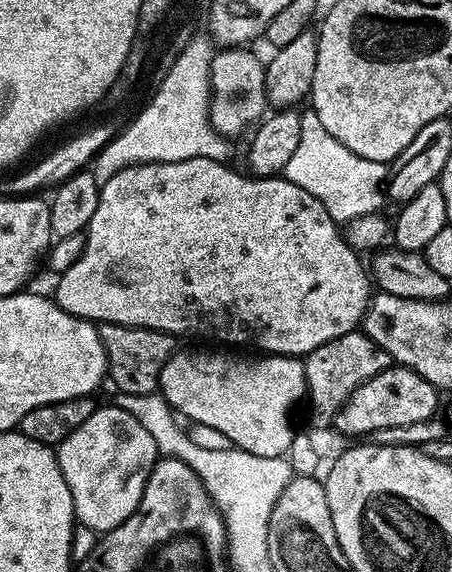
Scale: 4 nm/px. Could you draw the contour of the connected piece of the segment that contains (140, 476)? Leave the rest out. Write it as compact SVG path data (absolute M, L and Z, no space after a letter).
M110 403L103 409L102 406L95 408L94 413L88 415L88 419L84 419L84 423L76 427L76 431L72 431L72 435L65 437L56 446L56 452L64 483L68 483L68 491L72 491L72 507L77 524L88 527L99 535L108 534L120 527L120 523L124 523L124 519L128 519L128 515L136 511L144 495L148 475L154 470L154 463L160 457L152 435L148 435L148 430L136 423L136 419L132 419L132 415L128 415L128 411L121 409L117 403Z

